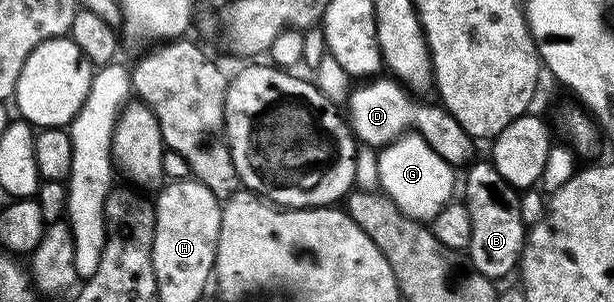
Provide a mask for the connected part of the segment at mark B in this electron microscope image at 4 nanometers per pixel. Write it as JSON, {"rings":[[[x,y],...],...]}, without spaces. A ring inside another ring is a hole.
{"rings":[[[475,161],[466,171],[464,195],[462,201],[468,208],[472,223],[472,240],[468,257],[475,271],[491,280],[499,280],[505,274],[515,273],[522,256],[522,247],[526,244],[528,222],[522,219],[519,195],[505,188],[502,178],[489,161]]]}

